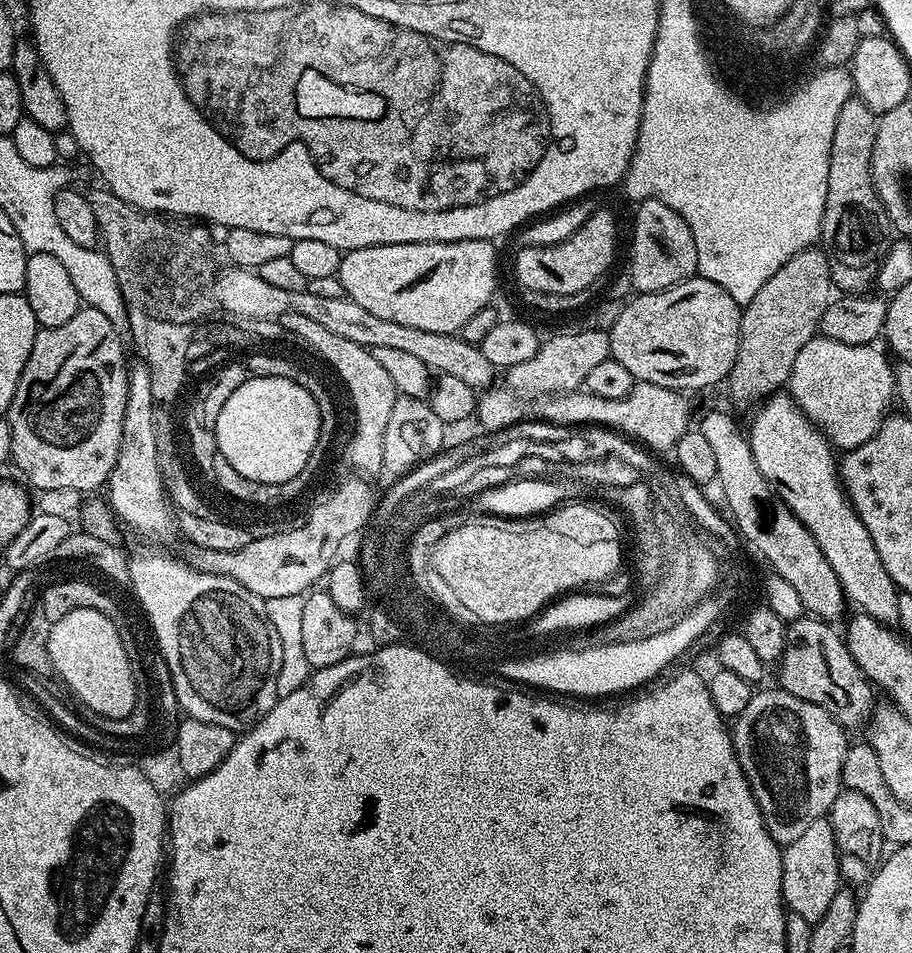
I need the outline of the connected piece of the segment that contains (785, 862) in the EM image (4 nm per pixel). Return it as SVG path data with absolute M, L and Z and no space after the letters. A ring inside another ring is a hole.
M828 819L810 822L808 829L794 842L783 849L782 858L782 894L788 912L798 914L798 918L806 918L808 924L816 924L826 909L834 894L842 887L840 863L834 842L834 830Z

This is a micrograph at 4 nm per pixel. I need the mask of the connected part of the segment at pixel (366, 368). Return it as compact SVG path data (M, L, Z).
M282 314L279 322L286 330L292 331L303 345L312 352L316 351L348 387L348 396L356 407L356 433L348 444L348 460L354 467L361 468L365 477L379 477L384 467L382 441L386 438L386 425L390 423L390 409L394 407L398 395L394 382L390 382L390 374L378 366L378 358L374 358L369 349L346 338L338 338L338 334L330 334L330 330L325 330L318 326L318 322L305 318L302 314Z

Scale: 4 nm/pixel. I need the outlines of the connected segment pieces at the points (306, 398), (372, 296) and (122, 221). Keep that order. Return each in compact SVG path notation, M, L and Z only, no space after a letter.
M250 377L242 382L230 397L223 397L221 403L221 421L252 420L252 432L240 436L237 440L217 439L216 448L219 455L224 456L231 466L242 474L243 478L250 478L254 482L284 483L290 482L306 466L311 451L318 442L320 414L310 390L304 389L298 382L282 377Z
M459 240L458 242L434 242L433 244L372 244L369 248L354 248L345 251L340 257L338 275L348 297L358 302L358 306L370 310L370 314L378 314L378 318L390 318L390 322L398 322L402 326L414 326L414 330L456 334L472 315L478 314L478 310L489 307L493 303L492 295L496 292L496 246L490 240Z
M107 187L87 189L86 195L90 202L90 210L94 213L94 218L100 223L100 240L102 241L102 250L110 258L110 266L114 266L114 274L118 277L118 286L122 290L122 294L126 297L126 303L129 309L145 312L143 315L150 320L162 320L170 323L171 321L183 320L183 322L196 320L203 321L205 318L211 317L212 311L217 311L216 302L216 277L218 275L218 267L216 268L216 260L212 257L214 245L209 229L204 226L196 226L200 228L183 228L183 223L173 222L171 219L165 218L163 215L155 212L144 212L141 208L136 208L130 202L126 202L122 198L118 198L114 193L109 192Z

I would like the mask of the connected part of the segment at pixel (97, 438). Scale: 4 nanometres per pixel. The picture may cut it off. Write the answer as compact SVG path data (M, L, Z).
M84 306L81 307L78 314L74 314L74 318L70 318L70 322L64 323L62 326L54 326L53 328L40 328L34 338L34 346L30 350L30 358L26 358L26 366L22 370L22 378L18 378L18 390L14 390L14 398L10 402L8 411L6 413L6 419L10 426L10 435L14 438L14 446L12 447L12 459L11 463L16 464L16 468L33 484L36 488L41 488L44 492L88 492L84 494L92 494L95 488L103 489L108 483L108 476L114 470L116 465L116 459L118 458L118 446L122 442L122 418L126 414L126 398L128 397L128 370L130 367L130 360L124 357L124 344L120 341L121 333L110 322L110 318L106 318L106 314L102 314L102 310L94 310L93 308Z

